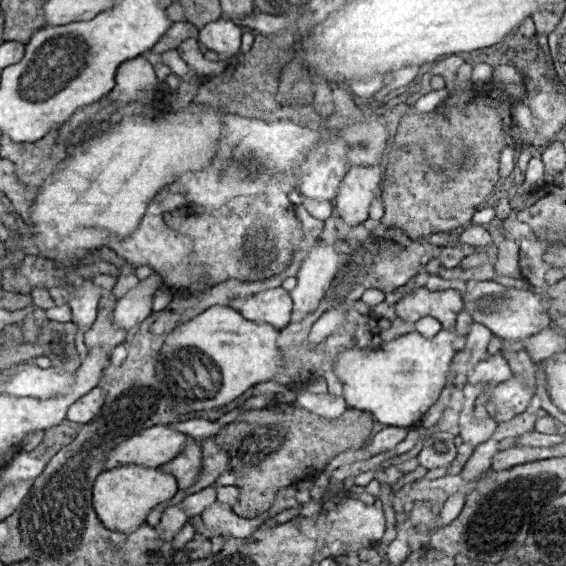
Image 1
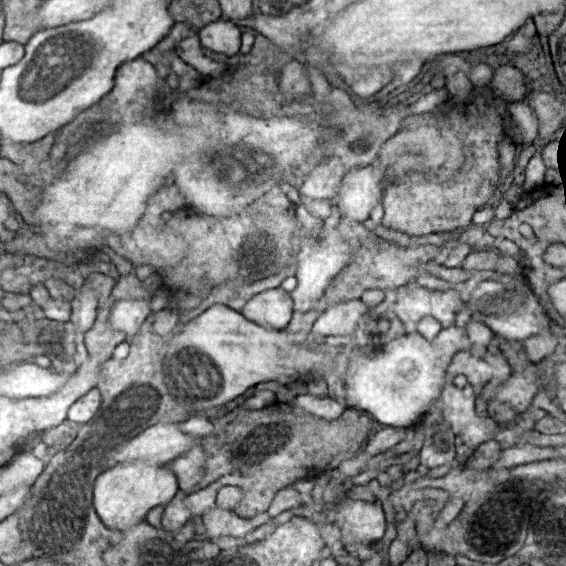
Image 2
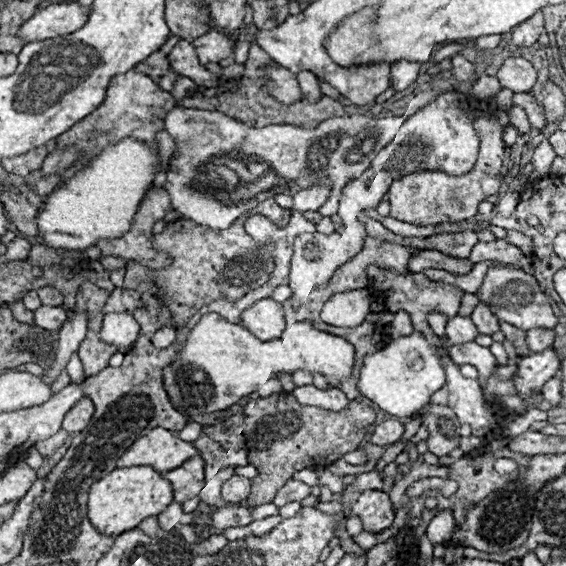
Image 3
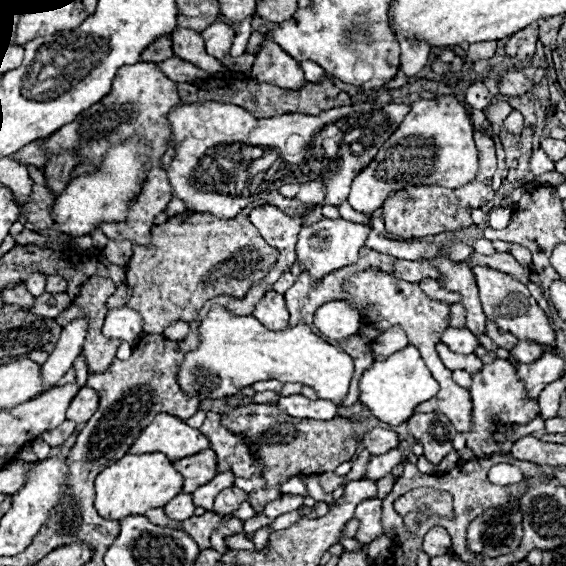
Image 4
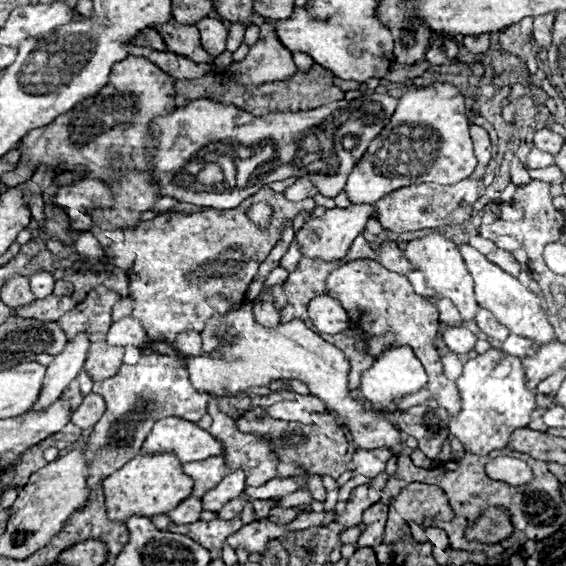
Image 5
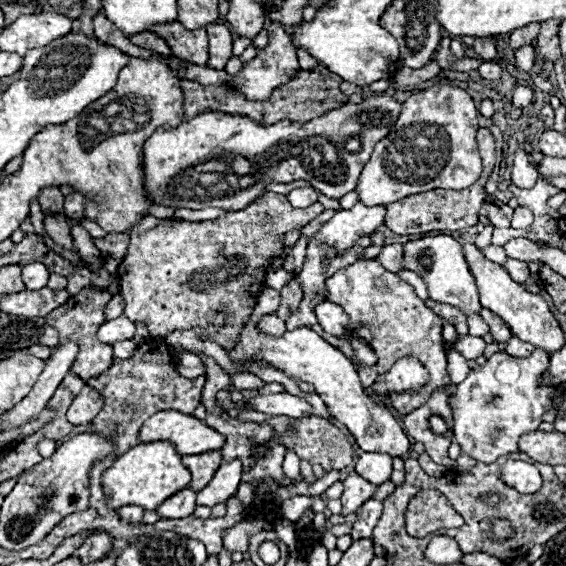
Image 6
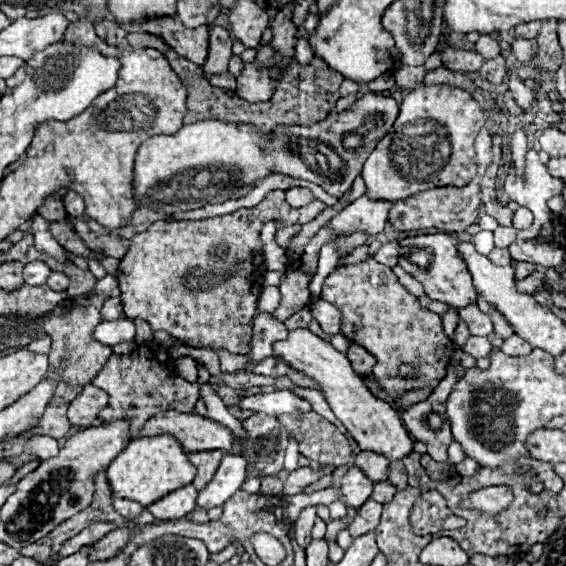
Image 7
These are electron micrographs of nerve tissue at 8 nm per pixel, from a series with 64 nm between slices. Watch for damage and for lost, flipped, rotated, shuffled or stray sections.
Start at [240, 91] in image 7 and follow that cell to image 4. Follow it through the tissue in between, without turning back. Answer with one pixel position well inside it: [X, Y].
[273, 66]

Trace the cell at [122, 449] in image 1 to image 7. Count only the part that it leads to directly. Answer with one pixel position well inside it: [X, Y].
[196, 433]

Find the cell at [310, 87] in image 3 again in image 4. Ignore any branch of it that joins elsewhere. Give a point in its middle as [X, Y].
[313, 73]

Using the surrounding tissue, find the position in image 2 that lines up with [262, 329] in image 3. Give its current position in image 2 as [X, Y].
[268, 319]

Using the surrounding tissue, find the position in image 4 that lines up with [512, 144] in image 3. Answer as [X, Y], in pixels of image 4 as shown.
[506, 154]

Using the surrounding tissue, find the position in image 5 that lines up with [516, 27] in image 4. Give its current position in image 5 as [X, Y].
[510, 22]

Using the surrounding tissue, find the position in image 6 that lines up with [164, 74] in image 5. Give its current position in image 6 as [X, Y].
[170, 79]

